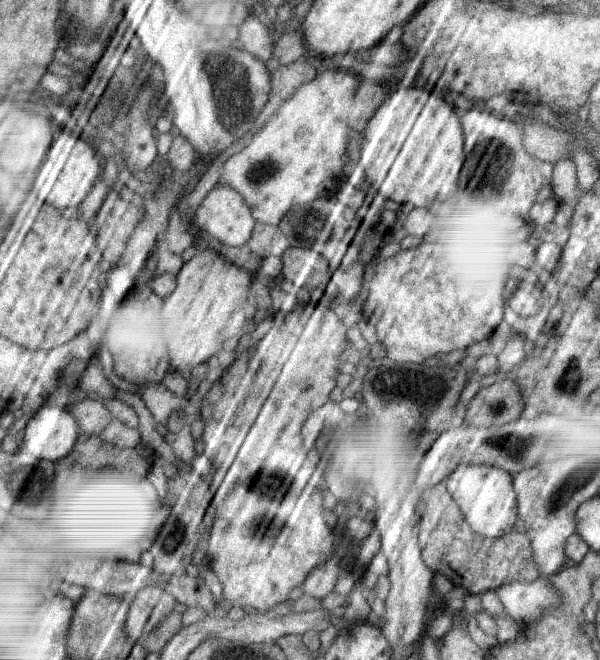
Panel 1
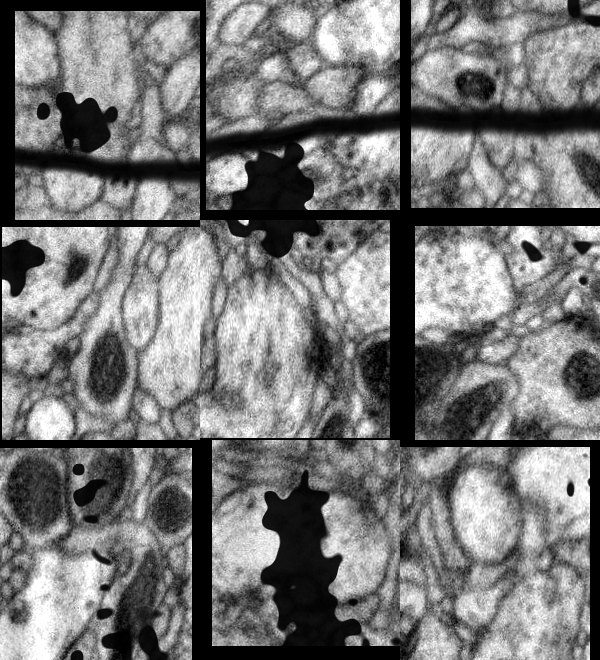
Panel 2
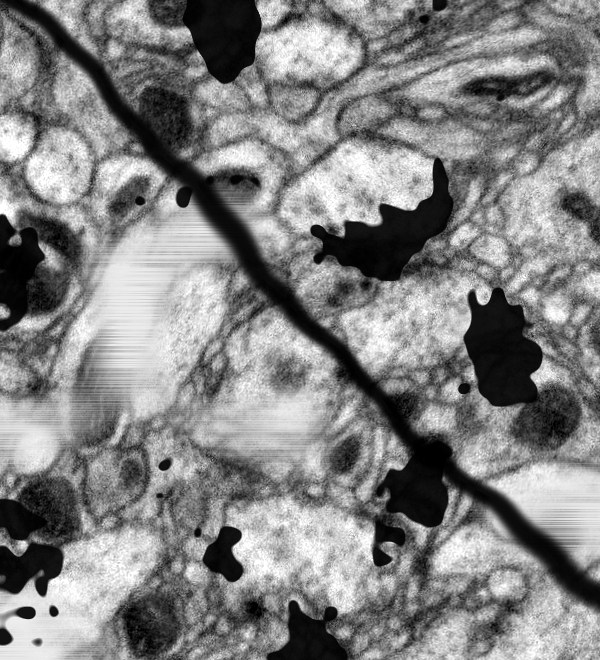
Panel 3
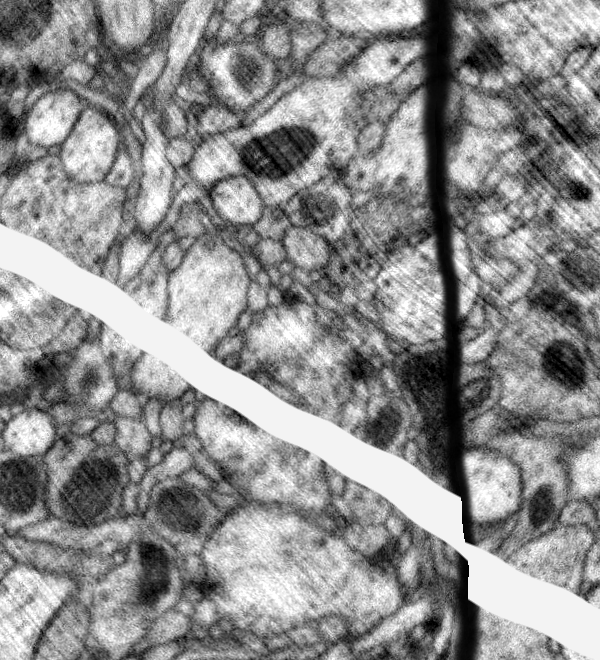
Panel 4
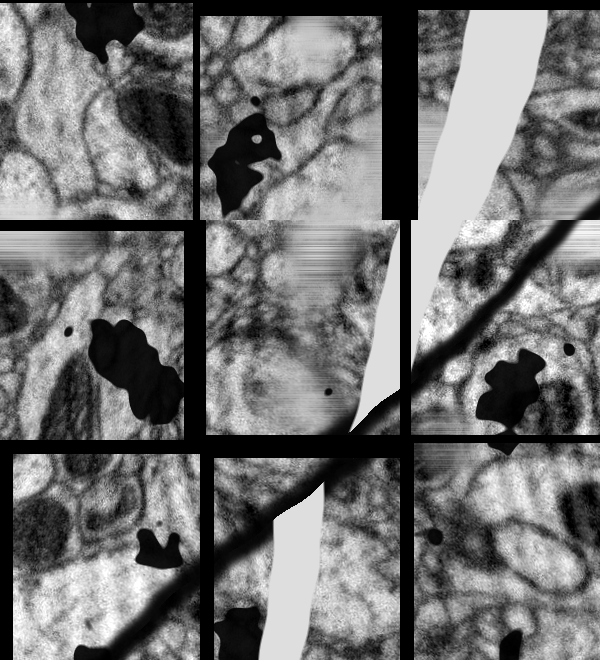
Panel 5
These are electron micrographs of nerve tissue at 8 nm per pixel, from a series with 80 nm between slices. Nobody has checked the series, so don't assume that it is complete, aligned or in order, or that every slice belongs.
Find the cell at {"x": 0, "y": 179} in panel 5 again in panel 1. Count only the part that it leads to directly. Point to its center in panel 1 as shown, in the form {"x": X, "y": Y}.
{"x": 67, "y": 173}

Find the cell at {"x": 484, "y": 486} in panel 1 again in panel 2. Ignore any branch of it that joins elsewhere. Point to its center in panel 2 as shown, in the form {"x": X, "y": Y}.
{"x": 485, "y": 516}

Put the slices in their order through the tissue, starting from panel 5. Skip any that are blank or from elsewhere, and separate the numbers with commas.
5, 3, 2, 4, 1

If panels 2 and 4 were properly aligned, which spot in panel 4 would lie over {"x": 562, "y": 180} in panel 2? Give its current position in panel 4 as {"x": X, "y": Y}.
{"x": 537, "y": 190}

